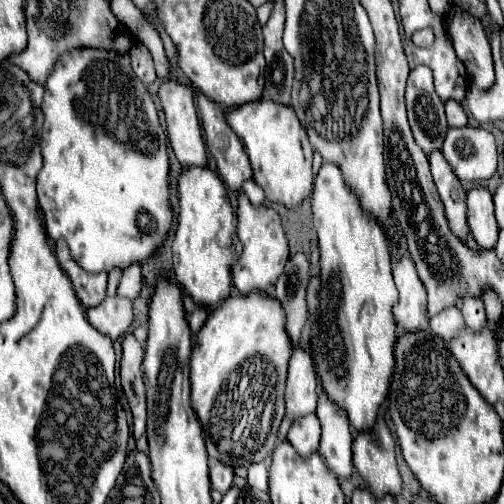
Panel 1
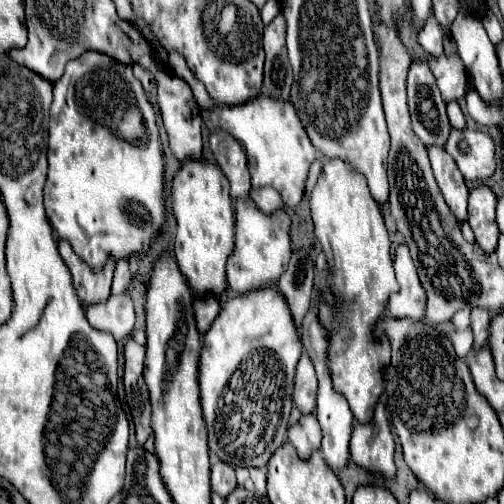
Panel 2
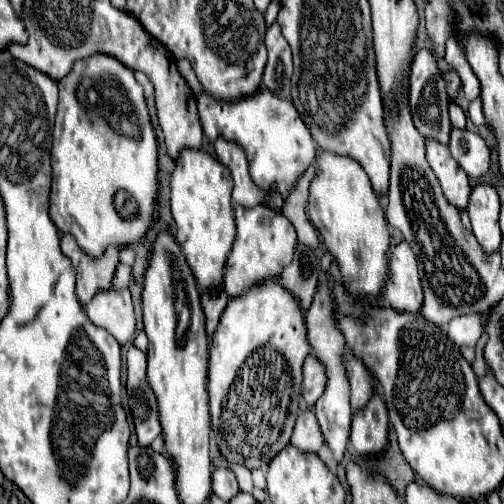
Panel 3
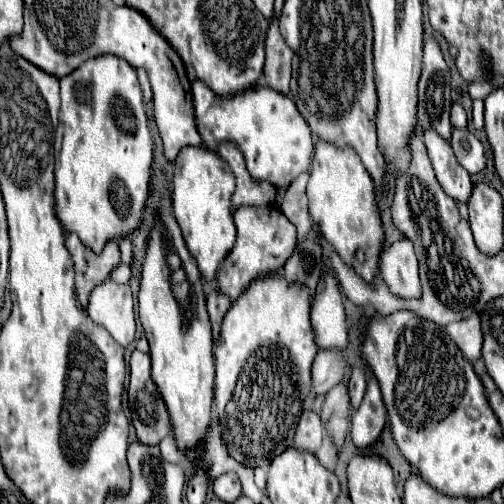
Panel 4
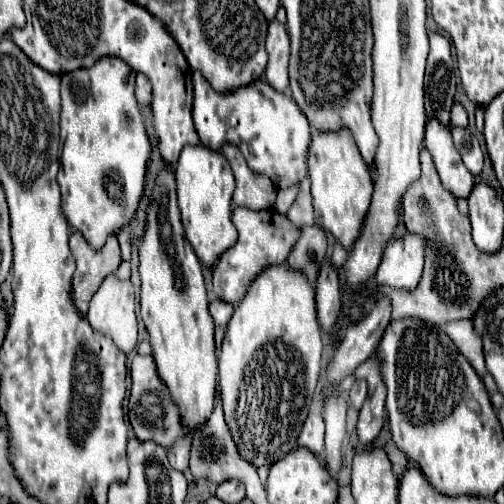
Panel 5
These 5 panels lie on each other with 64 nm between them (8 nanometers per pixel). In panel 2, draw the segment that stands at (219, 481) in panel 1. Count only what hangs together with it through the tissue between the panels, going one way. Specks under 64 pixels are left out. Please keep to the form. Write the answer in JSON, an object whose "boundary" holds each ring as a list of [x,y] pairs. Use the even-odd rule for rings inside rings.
{"boundary":[[[216,462],[210,472],[212,472],[212,490],[218,492],[222,498],[226,498],[228,492],[232,492],[232,488],[236,488],[234,468],[230,464]]]}

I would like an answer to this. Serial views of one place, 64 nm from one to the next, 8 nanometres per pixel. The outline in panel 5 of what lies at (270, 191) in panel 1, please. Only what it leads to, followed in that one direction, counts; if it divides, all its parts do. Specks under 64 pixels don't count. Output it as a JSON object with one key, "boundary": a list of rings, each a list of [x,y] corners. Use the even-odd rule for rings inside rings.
{"boundary":[[[192,72],[194,82],[194,124],[200,136],[200,142],[210,150],[220,150],[222,144],[236,144],[244,158],[248,160],[248,168],[256,174],[268,176],[276,188],[288,188],[298,184],[308,176],[306,154],[310,146],[310,128],[308,120],[292,96],[276,92],[268,82],[256,80],[250,86],[244,86],[236,92],[220,94],[200,76],[200,72]]]}

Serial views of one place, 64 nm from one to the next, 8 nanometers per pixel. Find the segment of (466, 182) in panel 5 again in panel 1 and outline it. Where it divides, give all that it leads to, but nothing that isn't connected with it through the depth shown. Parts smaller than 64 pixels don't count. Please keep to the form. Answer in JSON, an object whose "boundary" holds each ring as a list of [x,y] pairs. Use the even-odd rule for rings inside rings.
{"boundary":[[[440,150],[432,152],[430,168],[432,168],[432,178],[436,184],[436,190],[440,194],[442,206],[444,206],[444,216],[448,220],[448,226],[456,238],[466,242],[466,236],[468,236],[466,192],[462,190],[460,182],[452,176],[452,170],[448,168],[448,162],[444,160]]]}

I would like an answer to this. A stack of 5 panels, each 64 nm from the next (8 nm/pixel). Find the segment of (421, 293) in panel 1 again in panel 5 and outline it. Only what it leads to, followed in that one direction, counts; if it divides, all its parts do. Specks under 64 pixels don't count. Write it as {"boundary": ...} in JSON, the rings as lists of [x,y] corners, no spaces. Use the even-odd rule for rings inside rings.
{"boundary":[[[404,234],[402,238],[390,242],[384,248],[384,254],[376,272],[376,280],[396,290],[406,290],[406,292],[416,290],[424,268],[426,244],[428,240],[412,234]]]}

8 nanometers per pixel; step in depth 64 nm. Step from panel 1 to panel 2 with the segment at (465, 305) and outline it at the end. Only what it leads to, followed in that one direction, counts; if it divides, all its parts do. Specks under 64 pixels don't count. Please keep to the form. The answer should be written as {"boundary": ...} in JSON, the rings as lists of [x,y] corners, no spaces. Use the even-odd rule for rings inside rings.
{"boundary":[[[482,307],[471,308],[471,329],[476,348],[480,348],[487,341],[491,319],[487,309]]]}

